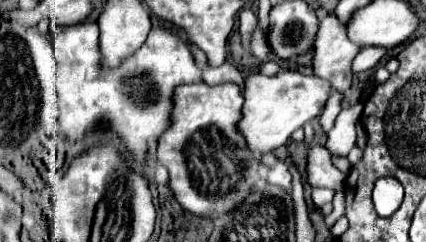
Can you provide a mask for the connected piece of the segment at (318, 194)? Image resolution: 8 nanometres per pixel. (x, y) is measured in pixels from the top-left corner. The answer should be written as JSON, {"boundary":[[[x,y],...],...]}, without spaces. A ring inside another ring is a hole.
{"boundary":[[[313,188],[313,202],[317,208],[321,208],[323,204],[331,202],[335,196],[335,190],[327,190],[327,188]]]}

